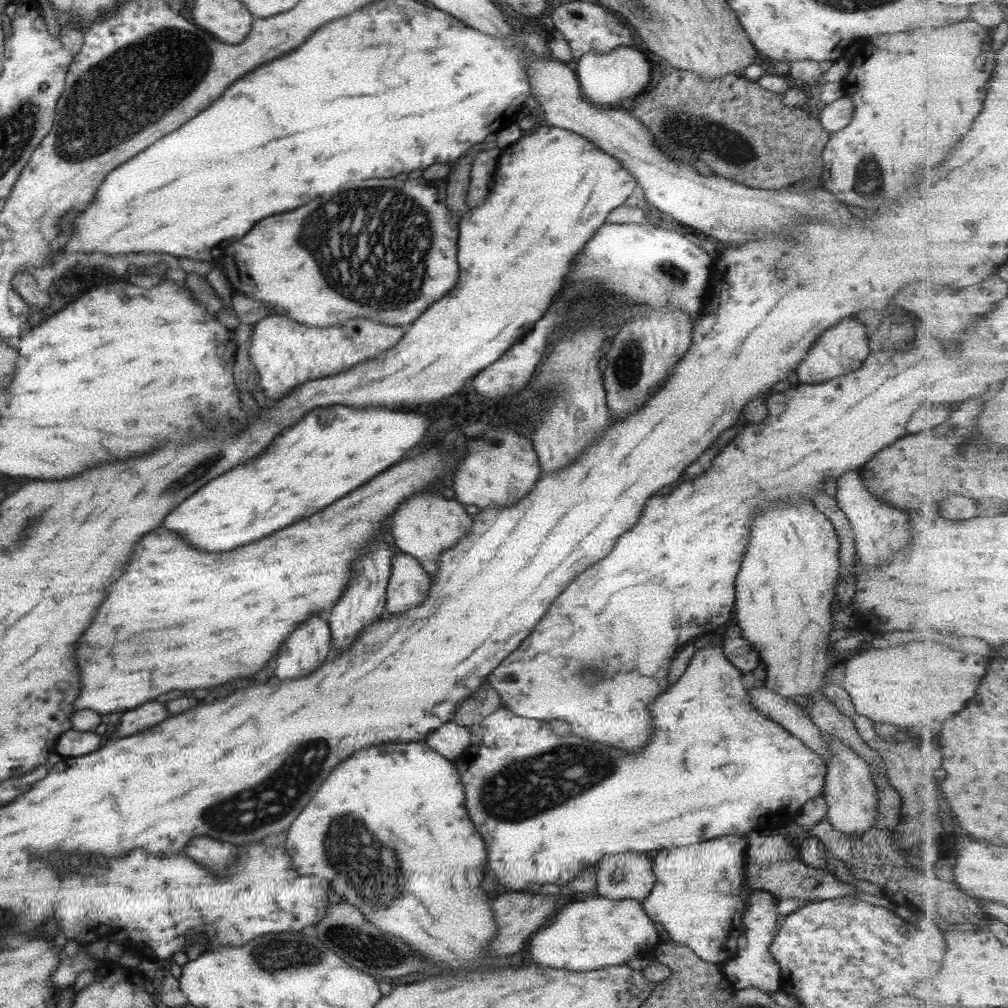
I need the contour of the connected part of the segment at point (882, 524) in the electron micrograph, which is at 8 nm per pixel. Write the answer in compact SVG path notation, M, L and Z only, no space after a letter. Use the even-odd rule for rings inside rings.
M858 469L842 474L836 480L836 505L848 518L850 529L854 534L855 550L861 568L873 568L897 554L901 548L907 546L909 540L909 526L907 516L901 514L895 507L891 507L879 498L875 498L862 485Z

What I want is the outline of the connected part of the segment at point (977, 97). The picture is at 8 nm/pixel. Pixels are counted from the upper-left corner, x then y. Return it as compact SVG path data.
M961 20L959 24L951 24L951 26L941 26L941 28L919 28L919 30L913 30L913 32L899 32L899 34L883 34L883 36L871 36L867 43L864 44L863 48L861 48L857 54L855 54L848 64L848 72L846 77L840 82L843 88L843 95L849 97L854 104L854 113L851 119L851 122L845 128L841 130L837 130L835 132L830 133L830 137L828 141L825 143L823 152L821 153L822 158L822 166L823 170L821 172L820 178L822 179L821 187L825 189L827 192L833 194L836 201L841 202L843 205L847 206L852 210L857 210L857 208L851 208L851 206L859 206L859 208L863 208L863 210L875 210L877 206L883 206L885 202L889 202L889 200L893 200L893 198L897 198L905 188L907 188L907 182L911 182L915 176L917 176L917 170L925 170L925 166L933 166L933 168L937 168L937 166L941 166L945 160L947 160L947 156L949 156L949 152L955 148L955 144L957 142L961 142L961 136L965 136L969 130L971 130L971 126L973 126L973 122L975 122L975 118L983 112L983 100L985 100L985 86L989 84L989 80L991 80L991 72L993 72L993 66L995 66L995 52L993 52L993 38L991 38L991 32L985 28L985 26L979 26L977 22L973 22L973 20Z

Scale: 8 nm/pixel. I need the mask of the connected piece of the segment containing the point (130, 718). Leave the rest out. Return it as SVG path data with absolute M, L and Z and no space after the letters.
M147 702L135 710L129 710L121 716L121 722L115 730L115 736L123 738L123 736L129 736L129 734L137 734L149 726L155 726L159 722L163 722L167 718L167 712L161 704L155 704L155 702Z

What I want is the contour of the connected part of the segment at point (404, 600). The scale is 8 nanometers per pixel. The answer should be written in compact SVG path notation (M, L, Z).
M403 552L393 554L384 607L389 614L399 614L425 600L432 580L412 556Z

